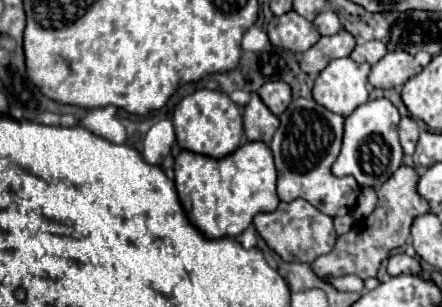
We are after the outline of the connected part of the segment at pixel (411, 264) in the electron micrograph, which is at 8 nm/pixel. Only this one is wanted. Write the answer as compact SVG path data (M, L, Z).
M396 253L388 259L388 273L390 275L402 275L402 273L420 275L420 263L418 259L408 257L406 253Z

